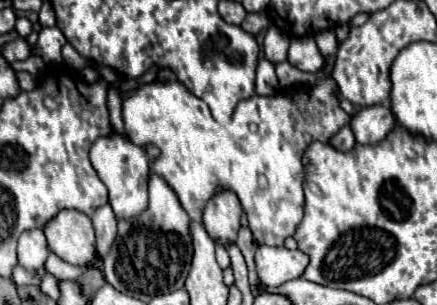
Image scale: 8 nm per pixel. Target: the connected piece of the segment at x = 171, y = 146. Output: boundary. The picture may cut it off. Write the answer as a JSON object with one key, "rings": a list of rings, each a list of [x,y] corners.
{"rings":[[[335,30],[318,32],[315,42],[326,64],[325,76],[311,86],[311,92],[251,96],[227,122],[217,122],[203,100],[173,80],[145,84],[123,98],[125,132],[135,144],[153,142],[161,150],[151,172],[175,190],[191,220],[202,219],[205,205],[217,192],[231,190],[237,194],[259,246],[283,246],[285,238],[295,234],[305,206],[303,154],[311,142],[327,144],[351,120],[339,106],[339,88],[331,76],[339,50]]]}

